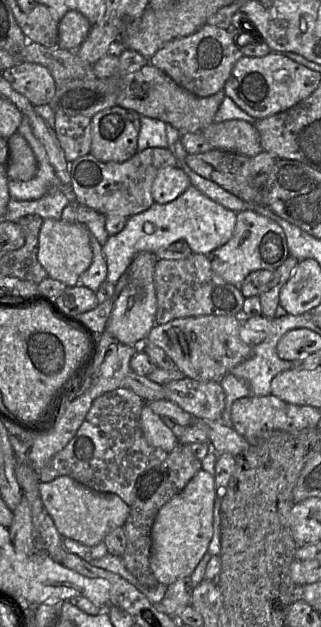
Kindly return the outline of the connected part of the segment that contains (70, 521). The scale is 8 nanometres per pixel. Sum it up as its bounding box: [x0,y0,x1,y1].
[38,476,130,546]

